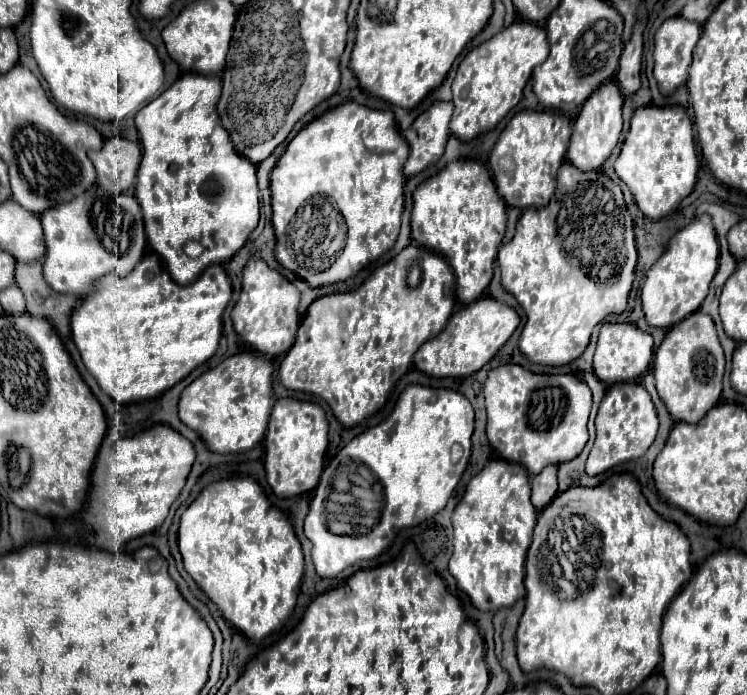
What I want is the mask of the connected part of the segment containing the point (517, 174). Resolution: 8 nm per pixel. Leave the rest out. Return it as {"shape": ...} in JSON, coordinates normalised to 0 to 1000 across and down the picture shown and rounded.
{"shape":[[[697,158],[695,164],[689,164],[671,190],[655,224],[655,239],[668,282],[681,296],[727,299],[743,276],[746,242],[756,230],[762,199],[764,199],[764,173],[754,164],[738,158]]]}

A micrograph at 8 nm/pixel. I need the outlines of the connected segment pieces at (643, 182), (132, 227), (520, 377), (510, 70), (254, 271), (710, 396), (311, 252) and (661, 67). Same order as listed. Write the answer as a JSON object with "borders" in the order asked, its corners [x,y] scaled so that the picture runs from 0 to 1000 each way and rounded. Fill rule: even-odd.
{"borders":[[[[863,153],[853,155],[845,170],[842,193],[834,204],[831,222],[823,230],[826,253],[842,268],[855,302],[869,314],[893,311],[906,294],[925,279],[933,262],[936,227],[928,193],[928,176],[917,155],[901,153]]],[[[130,265],[124,268],[124,282],[114,279],[92,294],[60,302],[60,308],[55,308],[55,322],[63,354],[58,368],[60,406],[76,420],[100,426],[119,423],[130,400],[143,394],[173,394],[173,388],[178,388],[189,374],[197,354],[189,299],[181,282],[173,276],[154,282]]],[[[692,524],[663,529],[647,558],[652,581],[652,630],[657,642],[681,665],[700,668],[711,682],[722,682],[732,668],[767,662],[786,639],[786,601],[791,590],[791,561],[770,538],[716,538]]],[[[687,32],[652,60],[631,72],[617,86],[612,109],[606,115],[609,161],[604,170],[602,190],[614,201],[631,201],[644,190],[660,187],[668,173],[697,144],[697,132],[714,98],[730,89],[732,78],[735,60],[730,55],[730,43],[711,32]]],[[[339,371],[325,386],[323,426],[309,449],[317,481],[344,506],[355,512],[382,509],[395,492],[400,472],[400,417],[379,394],[365,388],[352,371]]],[[[938,446],[922,452],[917,460],[904,466],[893,478],[888,495],[877,504],[877,555],[904,607],[936,607],[963,578],[968,538],[971,512],[960,486],[957,463],[949,452],[941,452]]],[[[473,144],[438,158],[435,164],[430,164],[427,170],[422,170],[419,176],[406,181],[400,187],[400,193],[384,207],[384,216],[379,219],[379,224],[373,227],[373,233],[371,233],[371,239],[365,242],[365,250],[363,250],[365,328],[368,328],[368,340],[371,340],[368,371],[373,374],[373,380],[392,388],[400,400],[414,406],[414,412],[438,412],[438,409],[446,409],[446,406],[465,403],[465,400],[475,397],[494,377],[499,377],[507,368],[513,368],[515,363],[521,363],[526,357],[531,340],[534,340],[534,322],[537,322],[537,308],[539,308],[539,265],[542,265],[539,236],[542,236],[545,224],[548,224],[548,210],[542,210],[542,199],[537,196],[537,190],[529,181],[526,161],[497,158],[497,155],[483,153]]],[[[901,23],[885,35],[885,40],[877,46],[877,72],[874,72],[874,86],[877,86],[877,115],[882,118],[882,129],[896,138],[906,124],[912,124],[920,115],[920,98],[925,92],[925,78],[938,52],[938,35],[928,29],[917,29],[914,23]]]]}

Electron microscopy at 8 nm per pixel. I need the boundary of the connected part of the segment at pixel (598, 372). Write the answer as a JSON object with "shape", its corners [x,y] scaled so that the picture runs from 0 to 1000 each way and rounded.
{"shape":[[[842,463],[805,466],[794,515],[794,535],[802,547],[807,547],[810,553],[850,550],[869,532],[871,518],[874,518],[874,486],[869,478],[861,478]]]}

